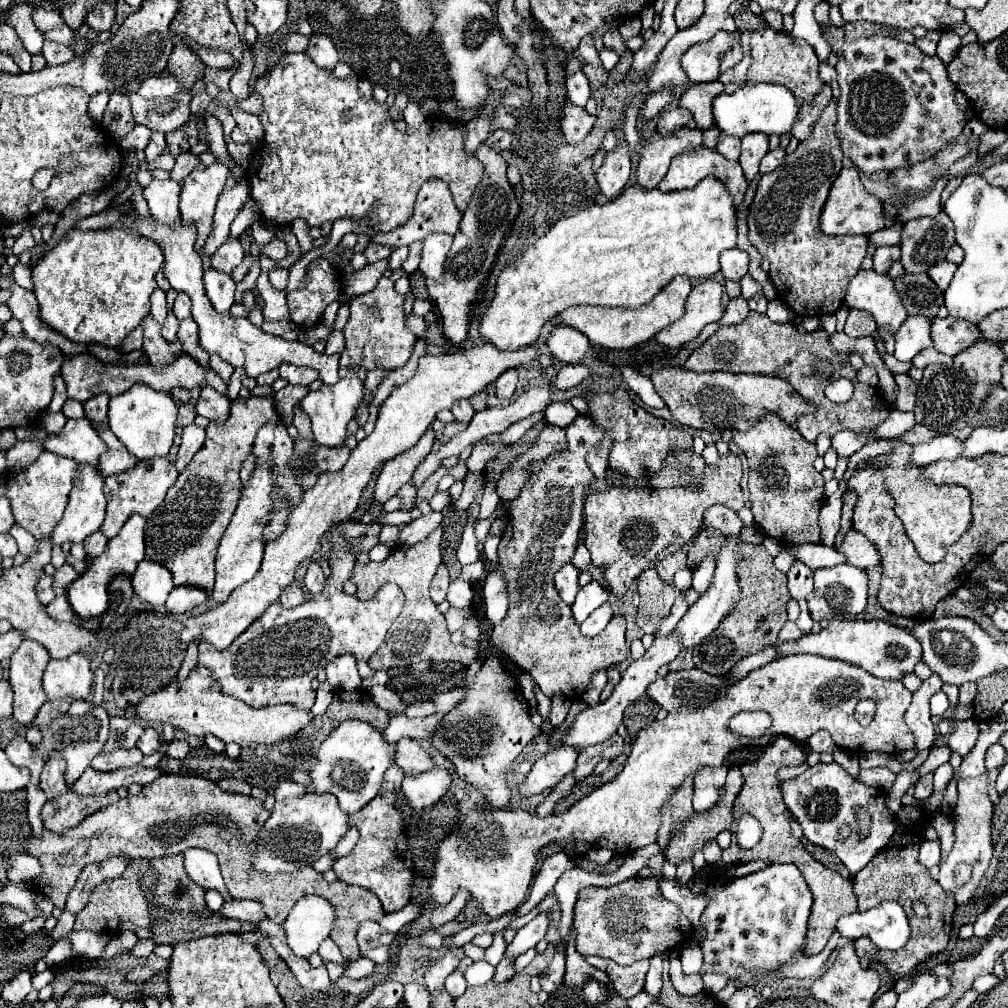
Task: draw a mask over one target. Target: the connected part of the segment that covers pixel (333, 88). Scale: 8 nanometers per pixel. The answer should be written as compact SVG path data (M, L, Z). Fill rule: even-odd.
M304 52L282 54L270 72L256 78L254 92L262 98L260 120L264 124L264 142L250 158L246 180L252 198L260 202L262 216L276 226L286 226L302 218L310 228L338 218L372 216L372 226L378 232L390 232L410 220L416 194L428 178L444 180L454 196L456 208L464 212L474 188L482 180L482 164L464 152L464 126L436 118L436 126L428 120L420 128L398 132L386 112L386 104L364 100L356 82L358 78L332 78L332 72L316 68Z

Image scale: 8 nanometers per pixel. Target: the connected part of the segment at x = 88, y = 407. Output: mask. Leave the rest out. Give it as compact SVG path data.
M98 394L90 400L84 402L84 412L86 412L86 418L92 420L92 422L104 422L106 420L106 412L108 412L108 400L110 396L104 396L104 394Z

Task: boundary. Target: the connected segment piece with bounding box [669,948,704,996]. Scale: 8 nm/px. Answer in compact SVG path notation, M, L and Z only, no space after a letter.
M674 948L672 953L674 957L673 960L670 960L669 975L672 984L674 984L674 988L676 988L680 994L686 994L686 996L694 996L694 994L702 992L704 986L702 986L700 974L690 974L690 976L686 976L686 974L682 972L681 962L679 960L679 948Z

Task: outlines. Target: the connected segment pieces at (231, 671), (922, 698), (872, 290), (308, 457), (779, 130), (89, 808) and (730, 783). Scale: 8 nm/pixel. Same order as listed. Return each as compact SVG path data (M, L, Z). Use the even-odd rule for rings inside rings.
M330 528L330 578L316 600L306 600L300 608L286 610L280 602L272 604L256 624L250 624L228 648L216 650L208 642L198 646L198 662L204 664L212 676L222 684L222 692L240 698L252 708L266 708L278 704L296 704L298 708L314 706L314 692L310 682L322 668L342 654L352 654L358 664L362 678L372 676L368 666L370 656L380 648L384 636L396 616L404 608L404 594L396 584L384 584L372 600L358 600L342 590L344 578L356 564L350 550L350 542L336 530Z
M932 674L928 680L924 680L922 688L918 692L914 692L912 704L906 710L904 718L906 718L908 728L914 734L914 740L916 740L914 750L916 752L932 748L932 744L934 744L934 726L930 720L930 704L928 702L930 702L932 694L936 694L940 688L942 688L942 680L936 674Z
M860 270L848 286L844 304L848 308L866 310L878 322L878 328L896 332L906 320L906 310L900 302L900 296L894 290L890 276L882 276L874 270Z
M296 440L290 464L296 472L296 480L300 480L300 486L308 490L314 486L320 474L340 470L348 458L350 458L350 448L346 446L330 450L330 448L320 448L316 442Z
M744 84L736 88L732 94L720 94L712 102L714 124L736 138L742 138L750 132L764 134L786 134L792 130L792 124L798 116L798 104L792 92L778 84ZM774 100L774 102L772 102Z
M66 792L56 800L50 800L42 808L42 822L46 830L66 832L78 826L92 812L118 802L116 792L108 792L104 796L76 796L74 792Z
M738 766L728 770L726 778L726 794L720 798L720 804L710 812L694 814L694 818L672 838L672 844L666 850L666 860L672 864L680 864L694 856L694 848L704 848L704 844L716 840L716 836L724 830L730 830L732 824L732 808L738 792L742 790L744 778Z

